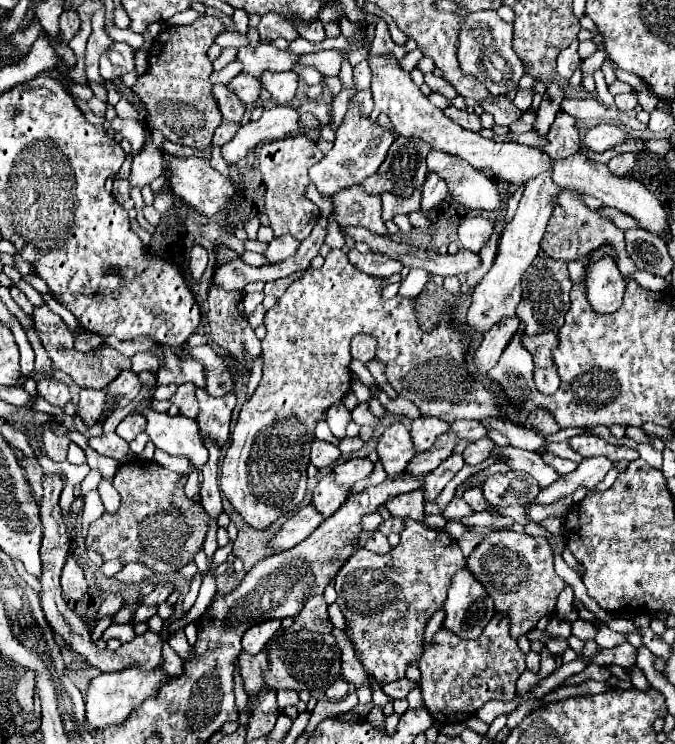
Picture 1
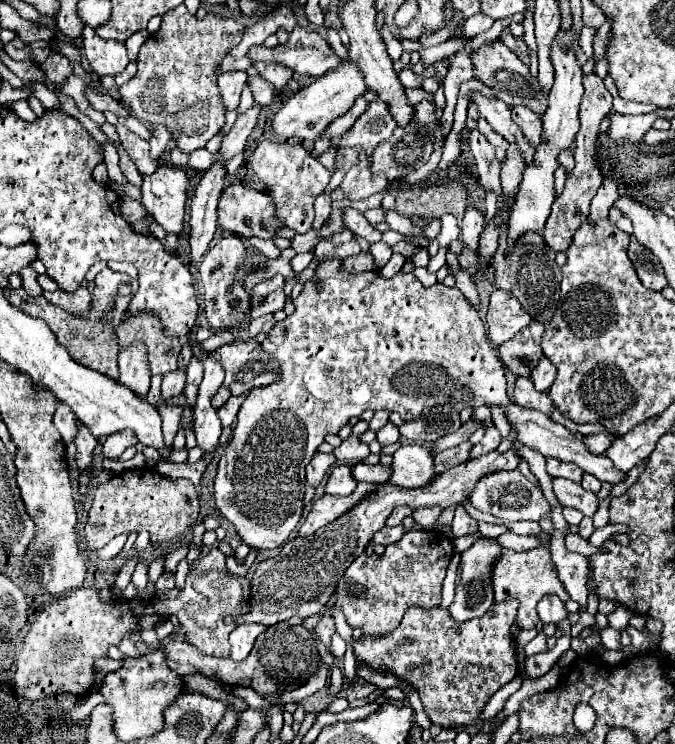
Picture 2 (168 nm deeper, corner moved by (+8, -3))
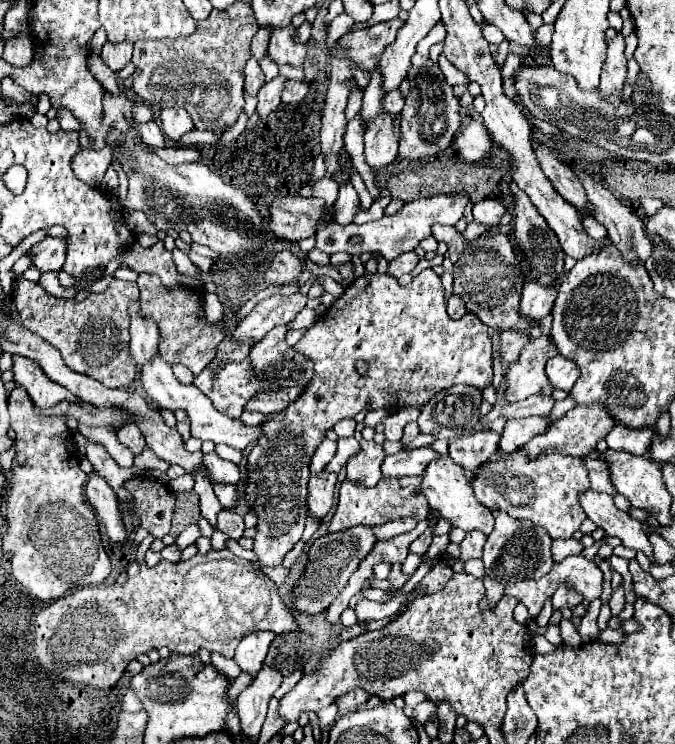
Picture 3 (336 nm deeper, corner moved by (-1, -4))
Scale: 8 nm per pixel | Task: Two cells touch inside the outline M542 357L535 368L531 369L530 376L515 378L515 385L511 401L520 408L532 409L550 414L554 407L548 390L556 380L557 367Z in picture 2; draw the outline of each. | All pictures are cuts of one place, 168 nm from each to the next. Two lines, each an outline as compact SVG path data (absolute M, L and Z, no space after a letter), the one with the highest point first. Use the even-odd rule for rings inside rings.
M542 357L535 368L531 369L530 377L538 392L548 393L548 390L550 390L551 385L556 380L557 367L555 366L551 360Z
M530 376L515 378L514 389L511 401L520 408L537 410L549 415L554 407L548 393L535 389Z

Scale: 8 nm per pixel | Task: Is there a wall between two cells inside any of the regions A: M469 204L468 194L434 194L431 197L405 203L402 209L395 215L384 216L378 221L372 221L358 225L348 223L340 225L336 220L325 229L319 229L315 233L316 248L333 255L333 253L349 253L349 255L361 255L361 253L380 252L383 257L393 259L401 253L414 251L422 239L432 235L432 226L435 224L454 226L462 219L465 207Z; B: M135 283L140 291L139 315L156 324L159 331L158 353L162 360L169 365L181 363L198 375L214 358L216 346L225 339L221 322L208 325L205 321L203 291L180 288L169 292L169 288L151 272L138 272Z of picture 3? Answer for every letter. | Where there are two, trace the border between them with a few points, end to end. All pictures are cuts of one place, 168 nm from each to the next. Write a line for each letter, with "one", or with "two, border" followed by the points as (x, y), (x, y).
A: one
B: one

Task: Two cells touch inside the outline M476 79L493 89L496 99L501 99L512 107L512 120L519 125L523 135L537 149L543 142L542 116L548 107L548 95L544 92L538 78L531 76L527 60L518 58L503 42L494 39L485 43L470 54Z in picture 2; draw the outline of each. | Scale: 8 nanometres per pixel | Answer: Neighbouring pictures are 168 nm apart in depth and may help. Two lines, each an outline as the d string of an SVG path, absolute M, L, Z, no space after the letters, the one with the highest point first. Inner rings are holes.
M494 39L485 43L470 54L476 79L480 83L493 89L496 99L501 99L510 107L523 105L530 107L537 115L542 117L548 107L548 95L544 92L538 78L531 76L527 60L518 58L503 42Z
M520 105L512 107L512 120L519 125L527 141L537 149L543 142L542 117L537 115L530 107Z

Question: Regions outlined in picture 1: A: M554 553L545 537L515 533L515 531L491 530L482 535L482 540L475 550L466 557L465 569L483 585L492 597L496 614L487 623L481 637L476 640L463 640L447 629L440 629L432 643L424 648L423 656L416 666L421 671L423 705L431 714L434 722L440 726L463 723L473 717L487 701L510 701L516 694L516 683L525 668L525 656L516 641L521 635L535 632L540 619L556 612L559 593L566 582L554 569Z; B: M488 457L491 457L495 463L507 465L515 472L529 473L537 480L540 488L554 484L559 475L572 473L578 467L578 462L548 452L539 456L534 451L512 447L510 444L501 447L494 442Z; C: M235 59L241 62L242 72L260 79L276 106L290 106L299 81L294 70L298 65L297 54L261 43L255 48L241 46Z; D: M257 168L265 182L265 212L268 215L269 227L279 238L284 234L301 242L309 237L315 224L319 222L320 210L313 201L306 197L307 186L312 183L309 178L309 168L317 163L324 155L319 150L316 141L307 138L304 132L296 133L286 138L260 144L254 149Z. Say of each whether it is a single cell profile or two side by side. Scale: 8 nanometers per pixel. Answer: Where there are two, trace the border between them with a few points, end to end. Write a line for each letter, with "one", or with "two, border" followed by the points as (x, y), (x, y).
A: two, border (496, 613), (501, 612), (507, 618), (508, 633), (515, 640)
B: two, border (540, 455), (540, 458), (558, 475)
C: two, border (293, 70), (267, 70), (260, 78)
D: one

